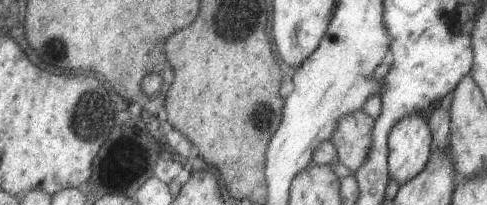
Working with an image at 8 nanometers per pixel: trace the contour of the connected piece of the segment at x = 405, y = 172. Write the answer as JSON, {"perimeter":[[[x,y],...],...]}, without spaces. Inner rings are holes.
{"perimeter":[[[419,114],[401,118],[389,130],[386,145],[388,177],[403,186],[425,168],[432,152],[427,120]]]}

